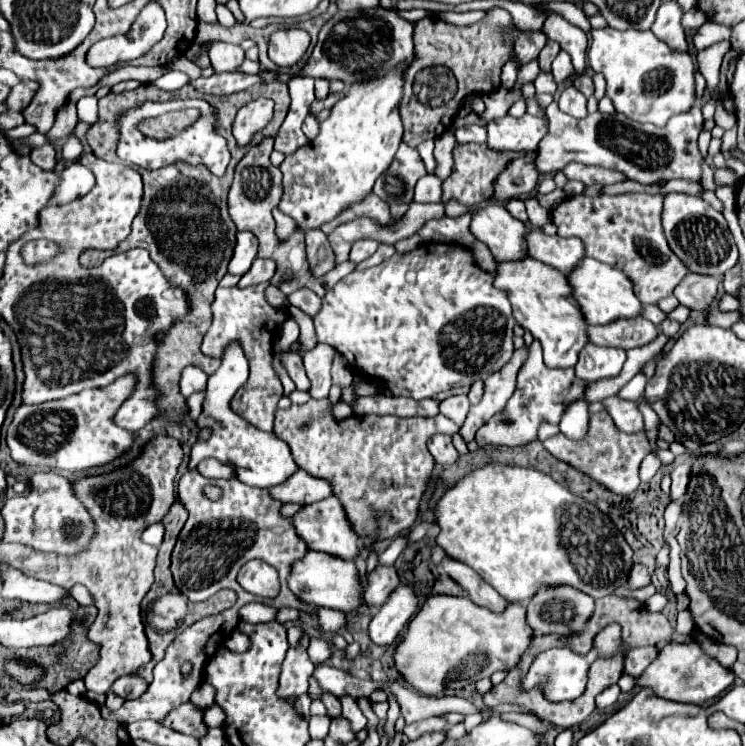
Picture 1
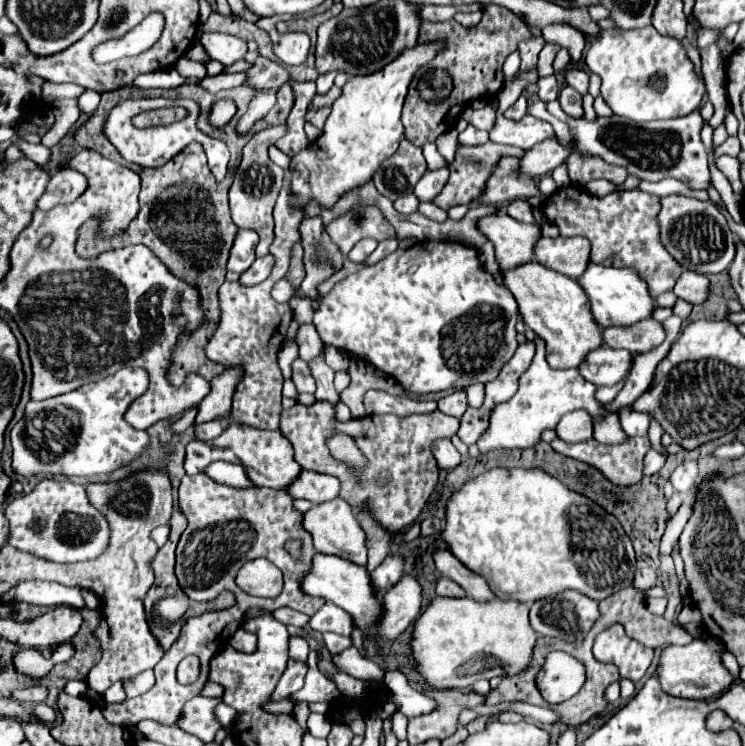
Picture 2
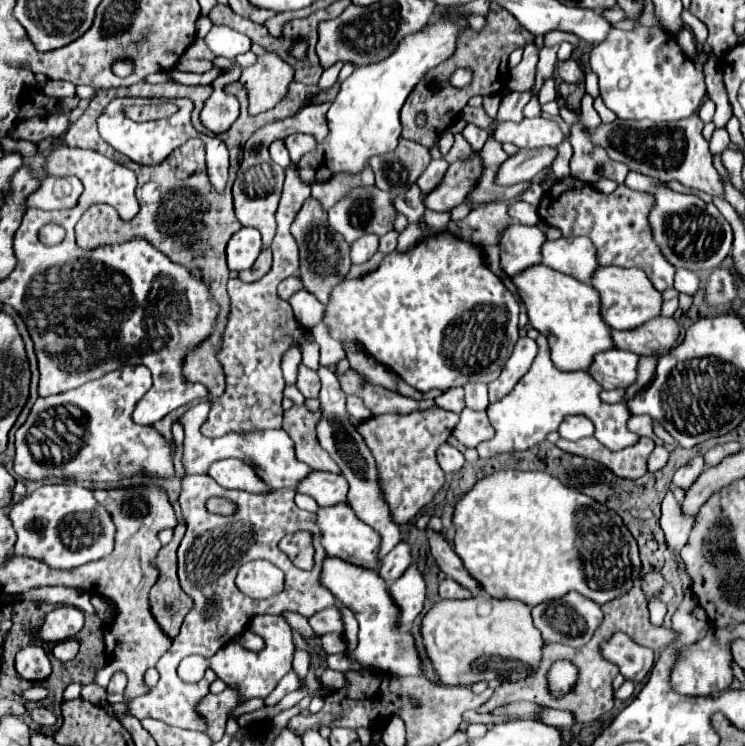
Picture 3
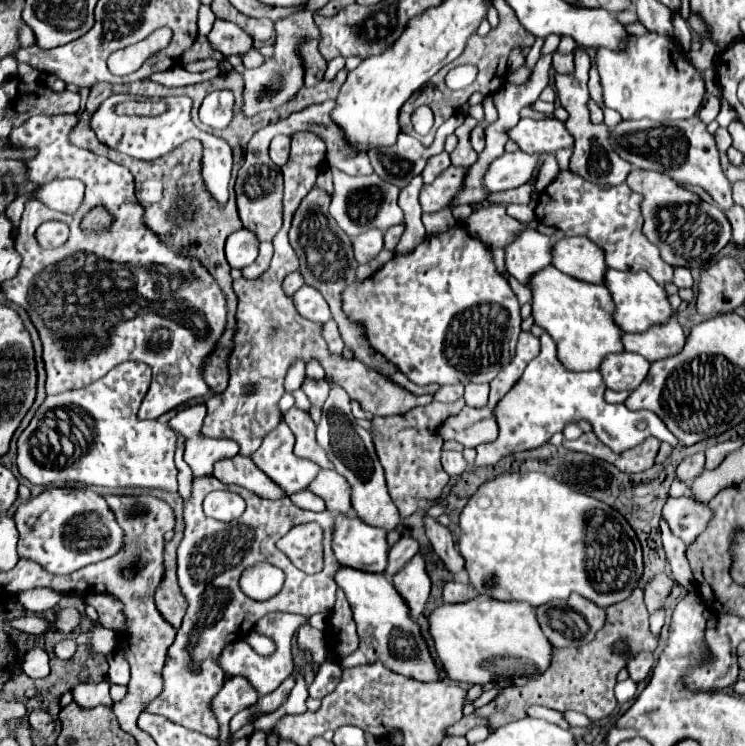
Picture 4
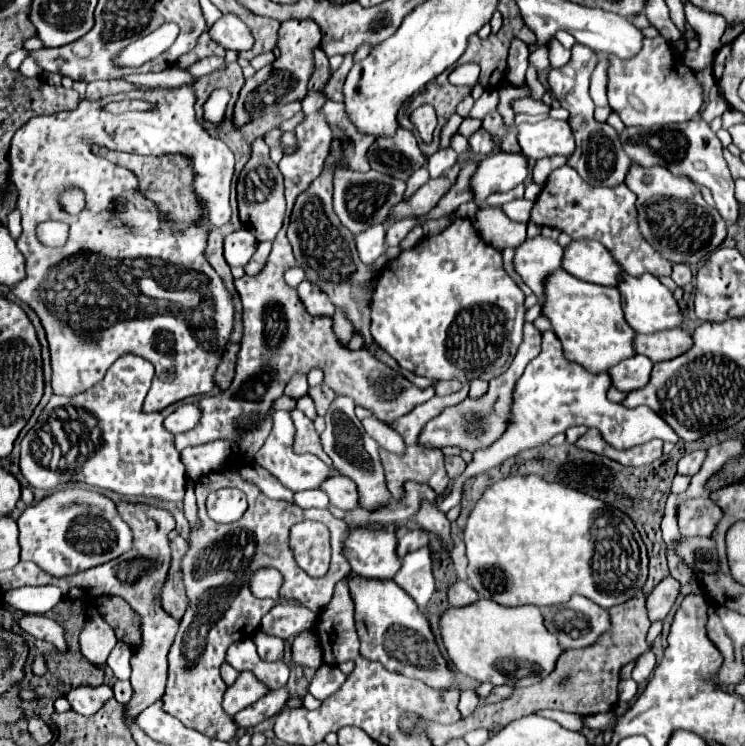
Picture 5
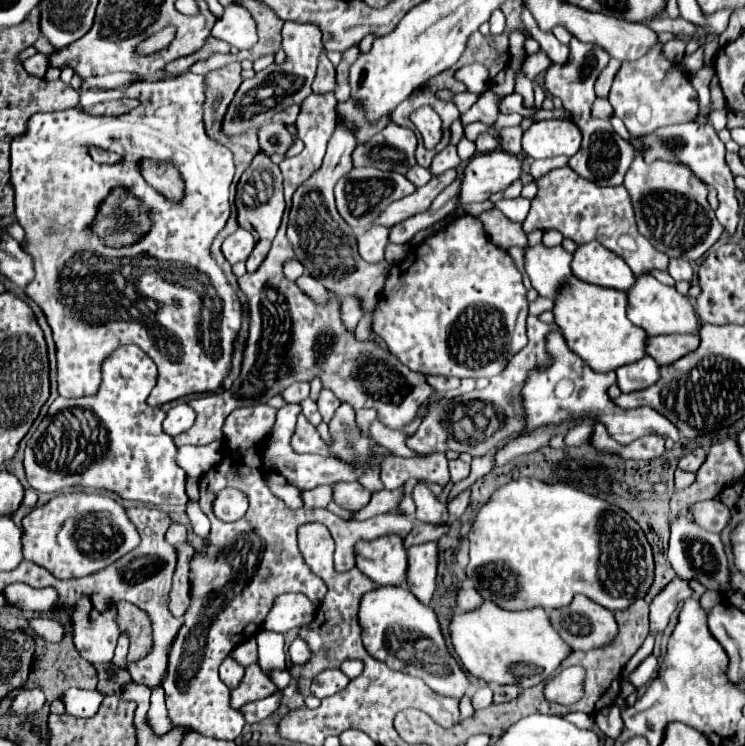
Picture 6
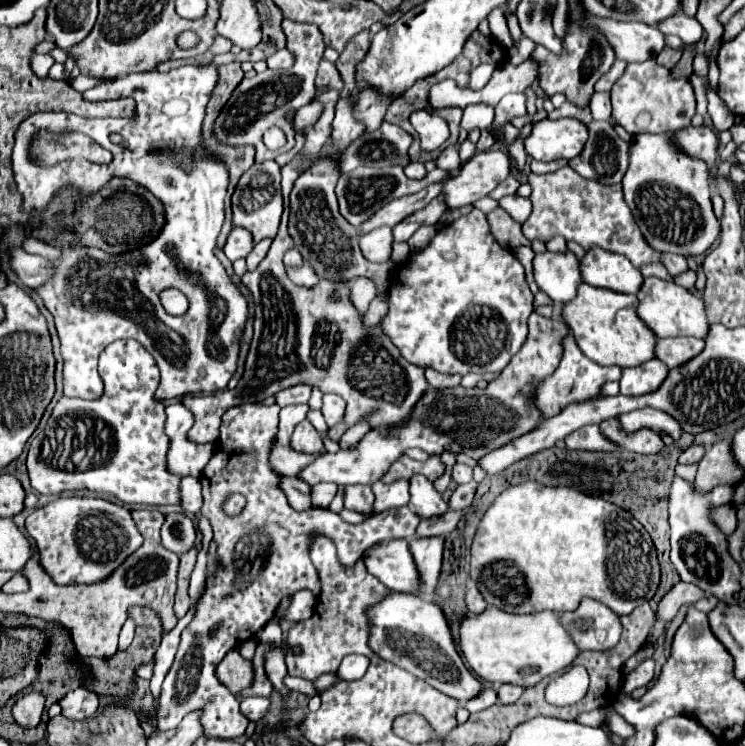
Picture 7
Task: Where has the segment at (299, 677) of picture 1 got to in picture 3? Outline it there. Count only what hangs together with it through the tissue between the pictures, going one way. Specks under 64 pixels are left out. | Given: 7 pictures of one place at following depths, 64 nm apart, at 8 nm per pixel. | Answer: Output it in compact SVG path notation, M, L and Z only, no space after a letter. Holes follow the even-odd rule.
M292 670L292 672L288 672L282 680L280 680L280 684L274 688L274 692L268 696L268 698L264 698L264 704L266 706L274 706L274 704L278 704L288 692L292 692L292 690L296 690L298 688L298 676L296 676L296 672Z

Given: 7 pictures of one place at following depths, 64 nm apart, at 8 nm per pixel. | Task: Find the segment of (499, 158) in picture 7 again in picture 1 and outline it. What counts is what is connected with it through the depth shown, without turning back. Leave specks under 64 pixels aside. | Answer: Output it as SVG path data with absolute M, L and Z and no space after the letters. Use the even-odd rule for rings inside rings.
M556 100L545 109L545 112L550 130L542 138L534 160L540 174L560 170L568 162L582 162L620 170L628 176L628 180L636 180L642 184L652 184L670 178L684 178L690 182L702 180L704 156L698 150L698 134L702 130L704 118L700 106L692 106L688 112L672 116L668 124L662 128L634 122L624 114L594 112L582 120L576 120L564 114Z

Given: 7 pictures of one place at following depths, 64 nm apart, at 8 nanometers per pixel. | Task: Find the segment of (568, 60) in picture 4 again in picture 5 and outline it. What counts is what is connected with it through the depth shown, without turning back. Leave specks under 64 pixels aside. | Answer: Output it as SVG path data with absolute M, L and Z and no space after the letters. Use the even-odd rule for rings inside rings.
M552 38L548 48L550 48L550 64L552 64L552 68L562 68L570 60L570 50L566 50L558 40Z

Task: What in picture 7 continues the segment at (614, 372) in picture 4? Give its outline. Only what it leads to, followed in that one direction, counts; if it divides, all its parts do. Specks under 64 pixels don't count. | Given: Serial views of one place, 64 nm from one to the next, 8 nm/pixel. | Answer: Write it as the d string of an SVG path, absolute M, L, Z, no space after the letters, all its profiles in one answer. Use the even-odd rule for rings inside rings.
M658 358L644 362L634 368L624 368L624 376L620 380L620 394L638 396L638 394L650 394L652 390L660 388L660 382L668 376L668 366L660 362Z

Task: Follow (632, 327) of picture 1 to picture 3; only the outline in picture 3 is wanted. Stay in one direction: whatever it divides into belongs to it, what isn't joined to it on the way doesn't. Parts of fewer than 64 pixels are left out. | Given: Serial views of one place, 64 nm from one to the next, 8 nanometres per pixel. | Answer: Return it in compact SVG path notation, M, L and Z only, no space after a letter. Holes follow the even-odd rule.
M674 316L654 318L636 330L612 330L616 348L630 350L638 356L664 356L668 354L680 336L680 328Z

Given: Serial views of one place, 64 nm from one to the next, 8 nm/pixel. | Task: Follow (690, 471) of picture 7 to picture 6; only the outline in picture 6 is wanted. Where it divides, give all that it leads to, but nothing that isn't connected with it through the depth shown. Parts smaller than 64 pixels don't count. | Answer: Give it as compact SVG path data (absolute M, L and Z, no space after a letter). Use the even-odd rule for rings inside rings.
M677 468L674 473L674 484L676 490L682 490L692 484L695 480L695 473L685 472Z

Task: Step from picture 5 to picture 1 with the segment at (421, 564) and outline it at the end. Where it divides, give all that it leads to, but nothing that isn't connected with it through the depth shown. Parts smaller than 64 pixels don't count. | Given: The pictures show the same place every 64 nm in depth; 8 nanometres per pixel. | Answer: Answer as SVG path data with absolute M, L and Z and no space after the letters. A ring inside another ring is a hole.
M400 584L378 608L370 622L370 638L380 644L392 644L418 612L418 596L412 584Z

